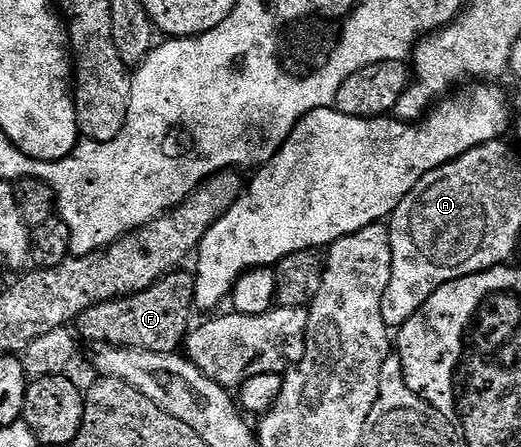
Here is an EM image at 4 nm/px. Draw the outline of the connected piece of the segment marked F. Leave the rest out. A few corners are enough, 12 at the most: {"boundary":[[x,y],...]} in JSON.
{"boundary":[[165,275],[89,307],[95,345],[176,352],[193,325],[195,278]]}

